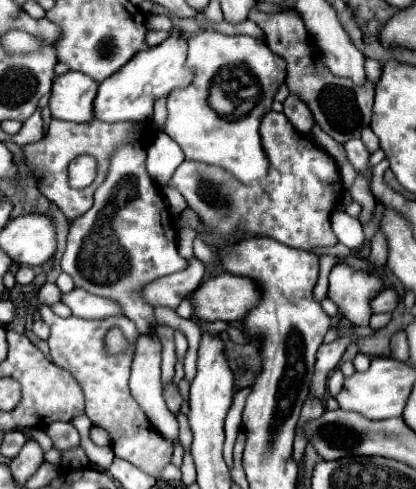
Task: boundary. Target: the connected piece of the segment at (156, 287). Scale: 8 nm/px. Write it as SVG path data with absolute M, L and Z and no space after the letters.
M190 258L190 266L186 270L146 284L140 290L140 296L154 308L165 306L175 310L183 298L199 286L202 274L204 264L198 258Z

